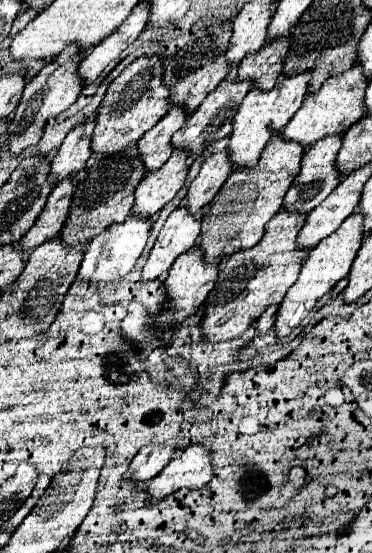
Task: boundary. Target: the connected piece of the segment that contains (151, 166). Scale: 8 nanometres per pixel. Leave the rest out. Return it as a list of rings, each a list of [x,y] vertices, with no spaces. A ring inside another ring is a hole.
[[[172,104],[170,112],[150,132],[146,132],[140,138],[138,152],[140,152],[140,160],[146,164],[146,172],[154,172],[166,164],[166,160],[174,152],[172,134],[182,128],[186,118],[188,118],[188,110],[178,104]]]

